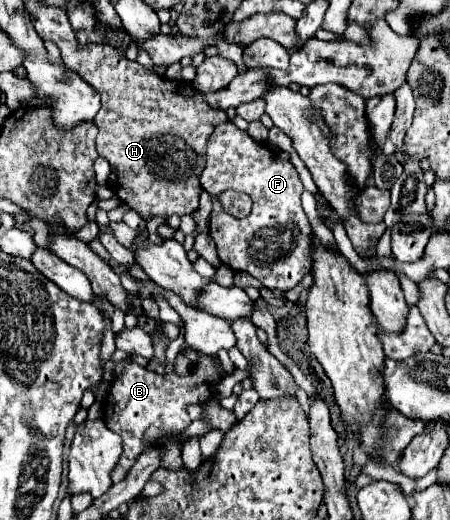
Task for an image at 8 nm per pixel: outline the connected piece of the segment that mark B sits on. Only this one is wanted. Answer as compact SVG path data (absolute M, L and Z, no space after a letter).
M198 353L198 361L192 363L190 371L186 375L158 375L150 369L130 361L128 357L124 369L110 385L108 397L104 399L104 423L122 437L122 455L118 465L112 471L112 483L118 483L126 477L128 469L134 465L136 457L150 447L156 439L170 433L182 433L190 425L188 417L188 405L204 405L216 395L216 387L228 373L224 371L222 363L214 355L202 355Z

